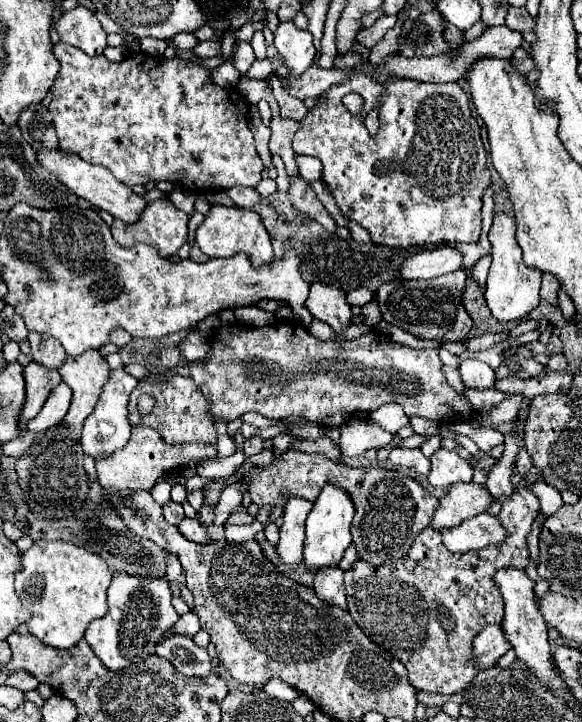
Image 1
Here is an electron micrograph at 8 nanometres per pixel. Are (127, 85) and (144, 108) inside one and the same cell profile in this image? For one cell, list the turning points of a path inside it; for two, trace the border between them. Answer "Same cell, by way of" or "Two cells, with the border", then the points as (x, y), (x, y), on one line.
Same cell, by way of (133, 98)

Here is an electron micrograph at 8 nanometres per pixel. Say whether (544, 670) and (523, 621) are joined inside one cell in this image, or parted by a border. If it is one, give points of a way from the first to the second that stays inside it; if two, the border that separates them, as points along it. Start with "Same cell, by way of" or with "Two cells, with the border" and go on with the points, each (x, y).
Same cell, by way of (529, 637)

